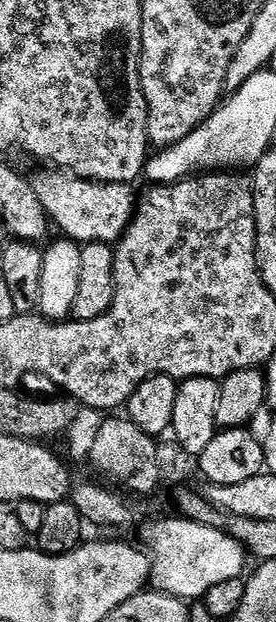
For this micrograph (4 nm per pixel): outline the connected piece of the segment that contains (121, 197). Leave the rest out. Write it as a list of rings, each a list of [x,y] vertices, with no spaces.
[[[46,171],[32,177],[36,199],[44,207],[47,217],[56,226],[63,238],[85,243],[104,241],[117,243],[134,219],[136,193],[133,184],[103,183],[88,181],[85,177],[76,177],[66,171]]]

